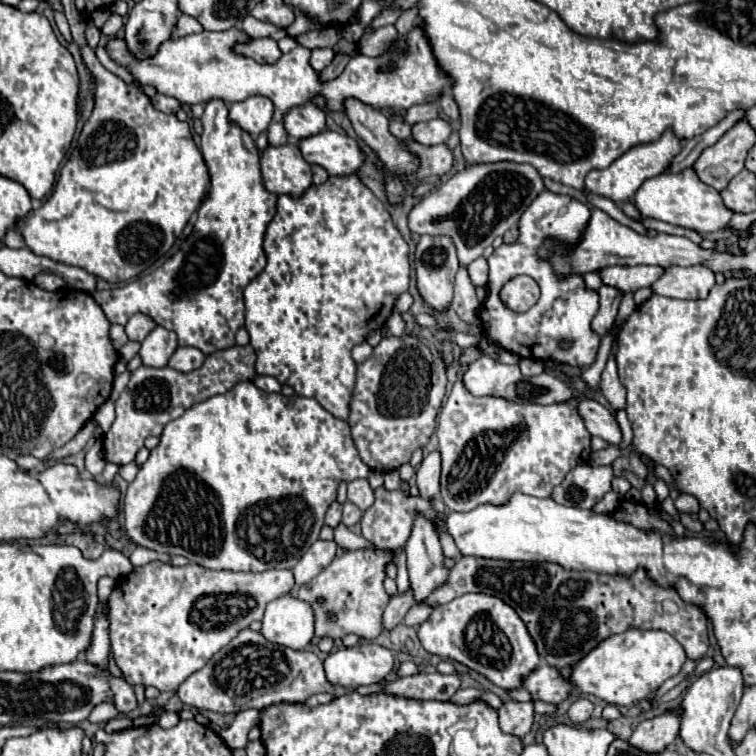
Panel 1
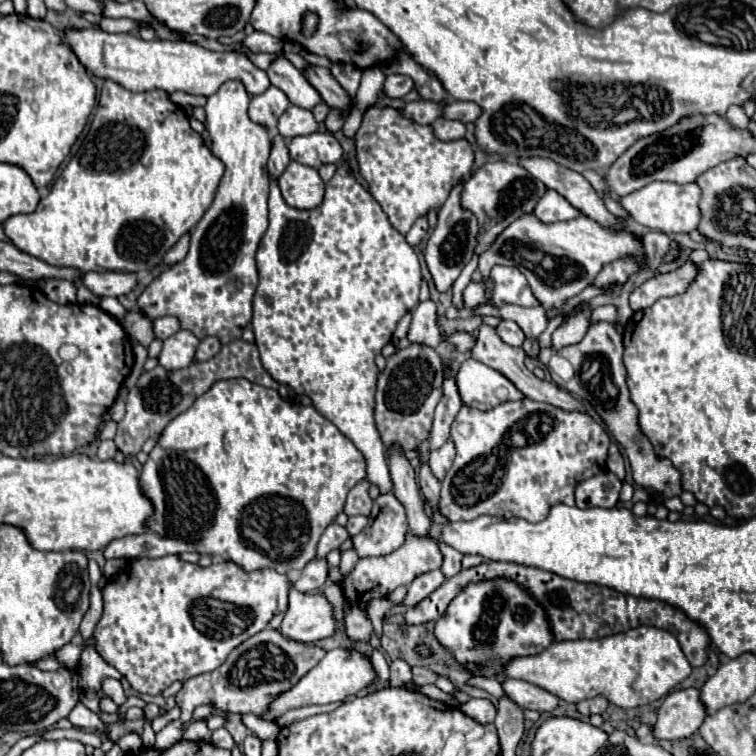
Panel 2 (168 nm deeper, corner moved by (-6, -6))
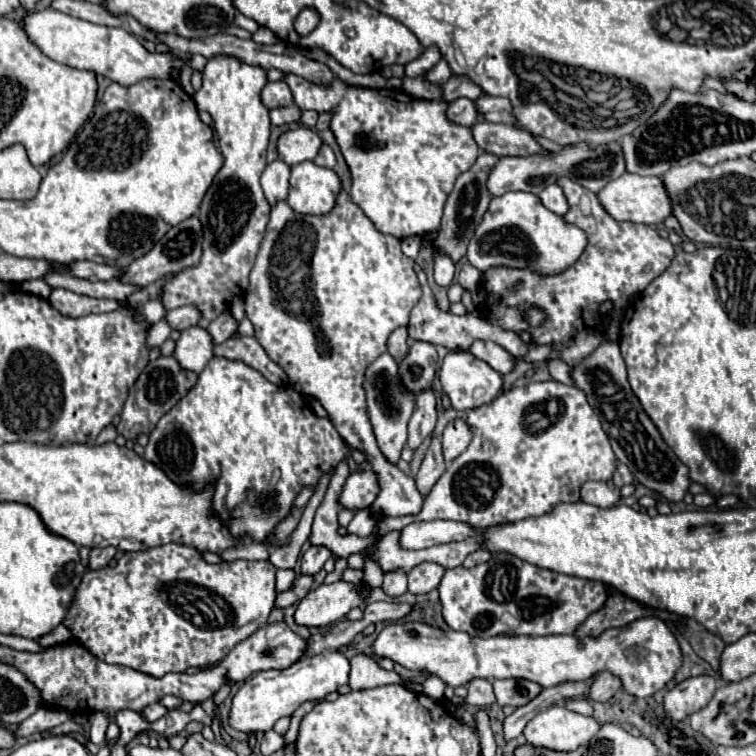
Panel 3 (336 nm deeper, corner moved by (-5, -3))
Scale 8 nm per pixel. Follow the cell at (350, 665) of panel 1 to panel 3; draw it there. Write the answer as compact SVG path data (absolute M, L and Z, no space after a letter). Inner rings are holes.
M323 651L313 657L305 657L299 663L293 663L287 671L261 671L259 675L253 675L243 683L233 697L231 707L231 727L243 731L243 733L255 733L255 731L269 731L273 725L285 717L291 715L301 703L323 699L331 693L335 693L341 685L349 681L349 659L339 651Z

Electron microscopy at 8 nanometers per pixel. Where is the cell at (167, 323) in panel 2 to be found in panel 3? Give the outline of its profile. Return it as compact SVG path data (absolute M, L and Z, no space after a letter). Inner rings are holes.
M177 307L173 311L167 311L165 315L167 323L171 329L175 331L183 331L187 327L193 327L197 325L199 321L199 311L195 311L195 307Z

